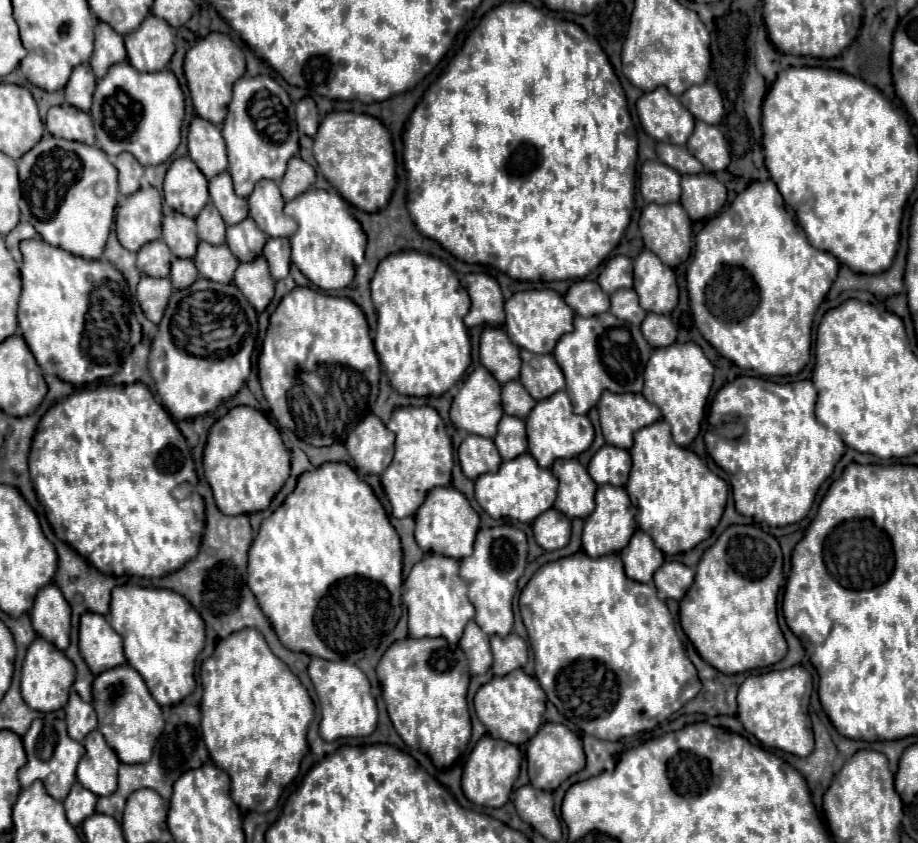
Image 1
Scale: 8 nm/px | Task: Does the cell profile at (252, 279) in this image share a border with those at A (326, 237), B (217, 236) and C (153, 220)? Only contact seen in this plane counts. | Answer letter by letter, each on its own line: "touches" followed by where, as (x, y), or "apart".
A: apart
B: apart
C: apart

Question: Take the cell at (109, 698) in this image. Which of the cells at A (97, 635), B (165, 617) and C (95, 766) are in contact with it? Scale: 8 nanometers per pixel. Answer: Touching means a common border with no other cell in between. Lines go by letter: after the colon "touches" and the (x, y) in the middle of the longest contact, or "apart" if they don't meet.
A: touches (111, 668)
B: touches (145, 684)
C: touches (109, 745)

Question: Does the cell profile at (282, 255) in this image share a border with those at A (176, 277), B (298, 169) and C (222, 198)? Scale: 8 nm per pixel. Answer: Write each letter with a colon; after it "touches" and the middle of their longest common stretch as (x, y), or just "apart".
A: apart
B: apart
C: apart

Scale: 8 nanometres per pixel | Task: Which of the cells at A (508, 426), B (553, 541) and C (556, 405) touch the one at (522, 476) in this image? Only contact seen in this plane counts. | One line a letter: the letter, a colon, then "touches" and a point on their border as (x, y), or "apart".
A: touches (515, 457)
B: touches (542, 513)
C: touches (537, 461)

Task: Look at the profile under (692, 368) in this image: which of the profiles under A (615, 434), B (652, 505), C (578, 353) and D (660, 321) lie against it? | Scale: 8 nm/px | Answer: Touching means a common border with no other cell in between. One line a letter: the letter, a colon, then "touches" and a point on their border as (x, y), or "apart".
A: touches (652, 404)
B: touches (671, 435)
C: touches (644, 369)
D: touches (664, 346)

